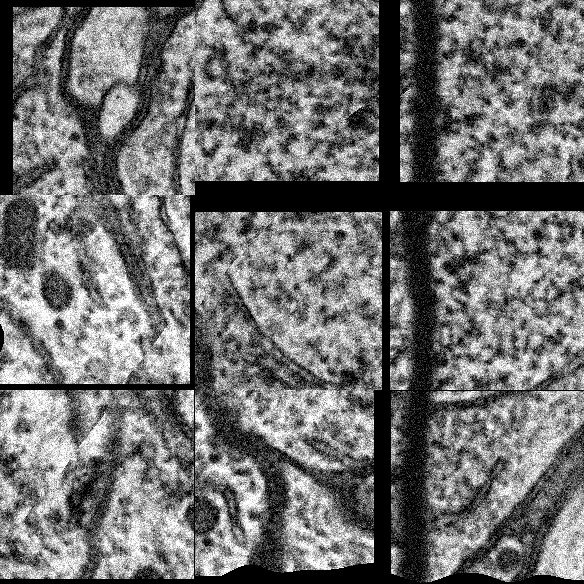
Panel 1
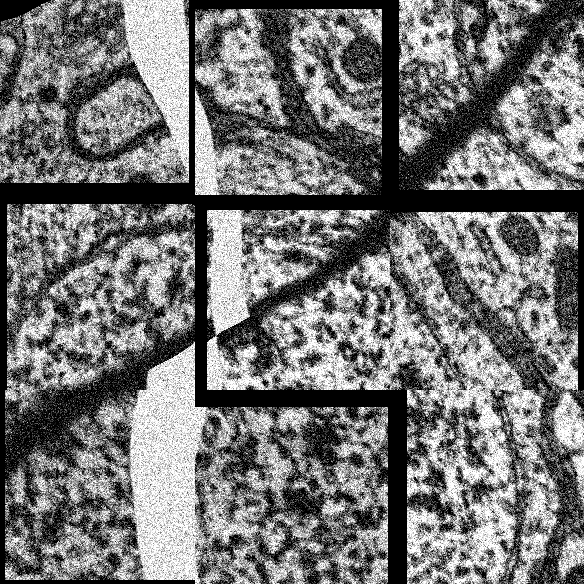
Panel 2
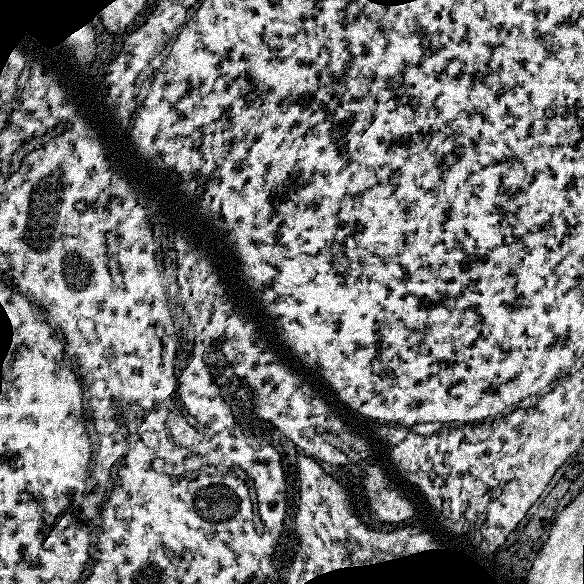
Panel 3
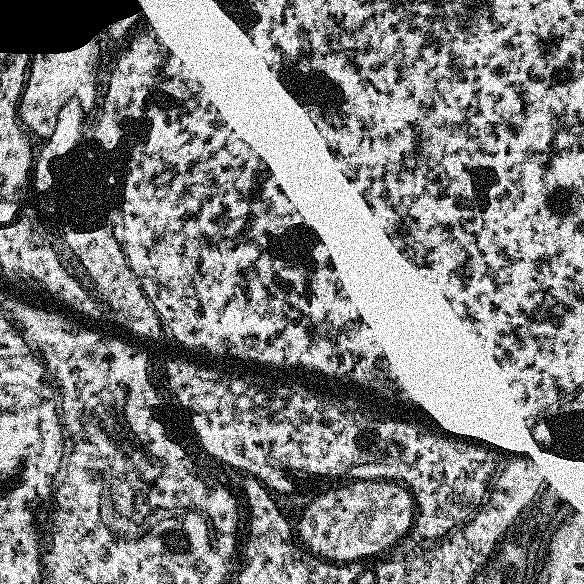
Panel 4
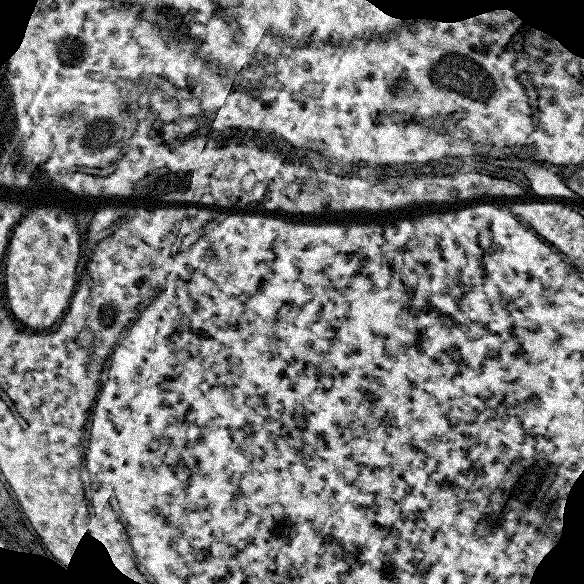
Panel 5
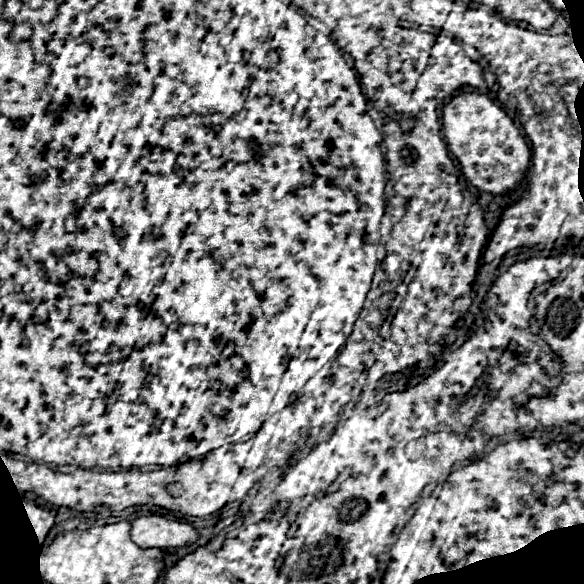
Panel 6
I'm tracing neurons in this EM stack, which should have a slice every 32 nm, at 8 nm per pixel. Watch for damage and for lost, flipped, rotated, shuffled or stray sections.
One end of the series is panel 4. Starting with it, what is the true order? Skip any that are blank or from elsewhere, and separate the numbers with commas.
4, 5, 6, 1, 3, 2

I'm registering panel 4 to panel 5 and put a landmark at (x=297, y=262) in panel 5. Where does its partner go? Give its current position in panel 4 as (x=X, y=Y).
(x=269, y=338)

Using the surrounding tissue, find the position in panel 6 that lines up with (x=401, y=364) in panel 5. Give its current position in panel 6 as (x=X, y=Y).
(x=146, y=282)

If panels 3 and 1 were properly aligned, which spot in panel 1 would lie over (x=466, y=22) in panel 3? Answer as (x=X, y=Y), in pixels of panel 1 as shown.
(x=456, y=1)

